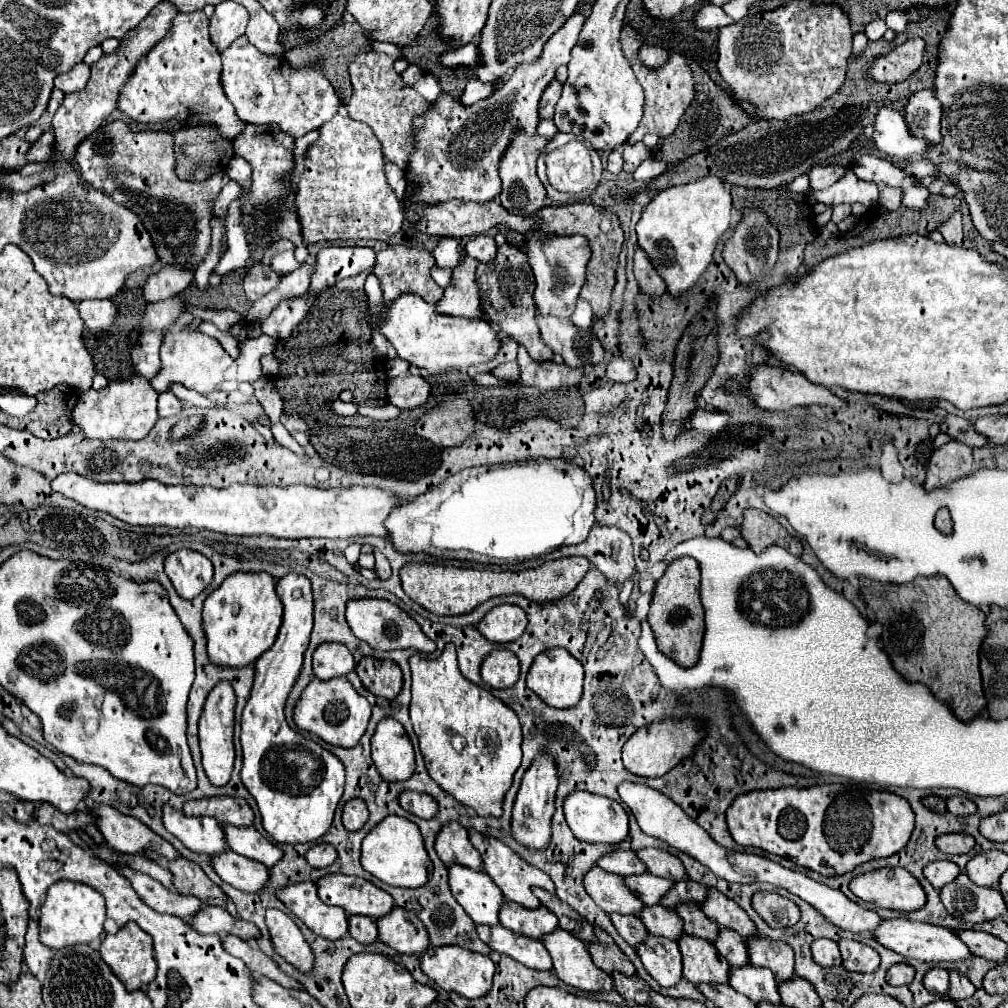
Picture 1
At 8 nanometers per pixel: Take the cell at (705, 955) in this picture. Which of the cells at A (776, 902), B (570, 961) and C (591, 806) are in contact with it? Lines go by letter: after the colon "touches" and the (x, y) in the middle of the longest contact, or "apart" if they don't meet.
A: apart
B: apart
C: apart

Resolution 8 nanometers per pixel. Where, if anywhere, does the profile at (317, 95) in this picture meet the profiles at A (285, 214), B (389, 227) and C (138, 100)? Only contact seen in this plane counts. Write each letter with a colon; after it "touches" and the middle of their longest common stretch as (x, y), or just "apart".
A: touches (274, 125)
B: touches (327, 121)
C: touches (225, 93)

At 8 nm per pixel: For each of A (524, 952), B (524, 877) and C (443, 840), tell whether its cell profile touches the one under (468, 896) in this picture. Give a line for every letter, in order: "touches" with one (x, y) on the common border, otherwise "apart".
A: touches (487, 924)
B: touches (495, 883)
C: touches (466, 866)

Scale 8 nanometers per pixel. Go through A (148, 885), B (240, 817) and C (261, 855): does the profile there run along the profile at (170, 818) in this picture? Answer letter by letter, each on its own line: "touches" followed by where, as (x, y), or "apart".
A: apart
B: touches (202, 816)
C: touches (225, 836)

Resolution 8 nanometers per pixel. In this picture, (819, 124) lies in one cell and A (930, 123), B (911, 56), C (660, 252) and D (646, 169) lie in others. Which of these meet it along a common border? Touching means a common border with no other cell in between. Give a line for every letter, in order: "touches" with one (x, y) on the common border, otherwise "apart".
A: touches (911, 94)
B: touches (888, 51)
C: touches (696, 180)
D: touches (655, 177)

